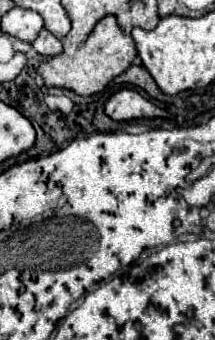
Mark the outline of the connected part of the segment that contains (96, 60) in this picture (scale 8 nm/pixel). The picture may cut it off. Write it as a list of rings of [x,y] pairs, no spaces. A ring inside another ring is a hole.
[[[104,16],[92,30],[92,34],[86,38],[86,42],[74,52],[70,46],[58,56],[52,56],[50,60],[44,60],[38,68],[40,76],[44,78],[46,86],[54,88],[66,88],[80,96],[92,96],[102,92],[112,78],[128,70],[132,60],[136,58],[136,46],[130,34],[124,34],[116,22],[116,18]]]

